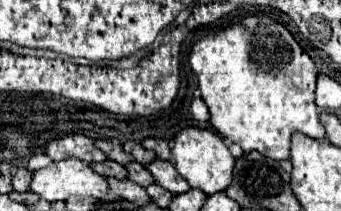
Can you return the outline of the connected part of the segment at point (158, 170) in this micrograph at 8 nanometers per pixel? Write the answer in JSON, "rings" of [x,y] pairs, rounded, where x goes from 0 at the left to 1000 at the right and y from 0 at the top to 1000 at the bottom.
{"rings":[[[455,754],[443,773],[425,782],[437,801],[437,820],[449,829],[455,867],[472,877],[478,896],[501,905],[501,915],[537,915],[554,896],[554,867],[519,820],[519,801],[507,791],[501,763],[478,763],[478,754]]]}

